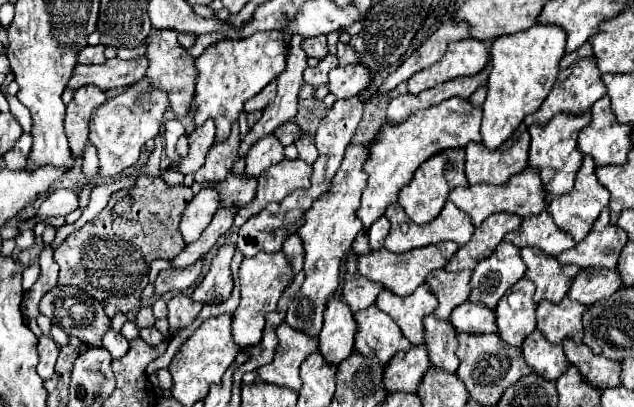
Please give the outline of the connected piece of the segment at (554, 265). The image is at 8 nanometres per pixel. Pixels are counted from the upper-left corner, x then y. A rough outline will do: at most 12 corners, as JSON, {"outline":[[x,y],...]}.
{"outline":[[534,248],[520,256],[524,278],[536,284],[534,302],[560,302],[580,270]]}

